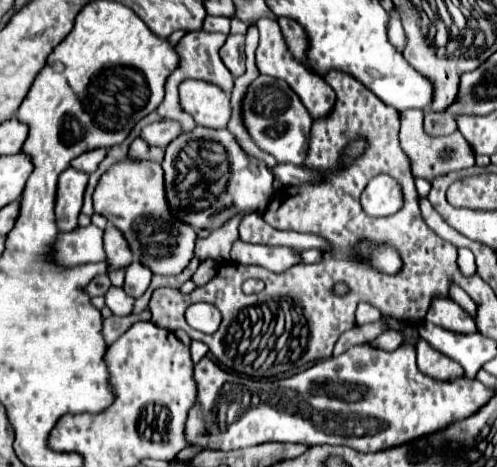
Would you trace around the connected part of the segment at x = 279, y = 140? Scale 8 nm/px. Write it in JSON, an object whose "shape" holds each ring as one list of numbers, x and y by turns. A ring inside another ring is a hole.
{"shape":[[258,76,242,98,242,122,246,124,246,130,250,132,250,138,258,144,258,148,272,154,276,162,302,164,308,150,306,132,310,132,312,118,300,98,284,80,272,76]]}

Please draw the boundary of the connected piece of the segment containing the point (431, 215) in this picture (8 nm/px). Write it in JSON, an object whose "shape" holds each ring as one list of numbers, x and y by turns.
{"shape":[[427,198,420,199,419,207,423,220,440,238,454,242,456,246,466,246,466,248,468,248,468,244,472,244,468,238,464,238,460,232,454,232,454,228,443,221,443,218,434,210]]}

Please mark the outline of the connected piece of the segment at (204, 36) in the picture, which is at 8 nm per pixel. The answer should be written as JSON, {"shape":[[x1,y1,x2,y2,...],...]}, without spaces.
{"shape":[[204,30,200,32,188,32,176,46,174,50,178,52,178,70,174,70,168,80,166,80,166,96,164,96,164,102,158,106,158,114,160,118,172,118,172,120,178,120,182,124,182,132,188,132,192,128,196,127,196,123,193,117,185,113,180,108,180,100,178,100,178,84,186,78,198,78,198,80,206,80,206,82,214,82,216,86,220,86,224,92,232,92,234,88,234,78,230,72,226,72,226,66,222,64,220,56,218,56,218,50,220,46,226,42,226,34,208,34]]}

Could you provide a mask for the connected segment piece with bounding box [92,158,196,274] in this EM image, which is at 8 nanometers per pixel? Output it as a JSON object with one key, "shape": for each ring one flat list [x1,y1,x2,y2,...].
{"shape":[[120,160,112,164,98,180,94,190,94,212,104,214,110,224,120,228,132,248,136,260,146,264,154,274,178,274,192,260,196,232,188,224,172,226,166,196,164,172,160,164,150,160]]}

